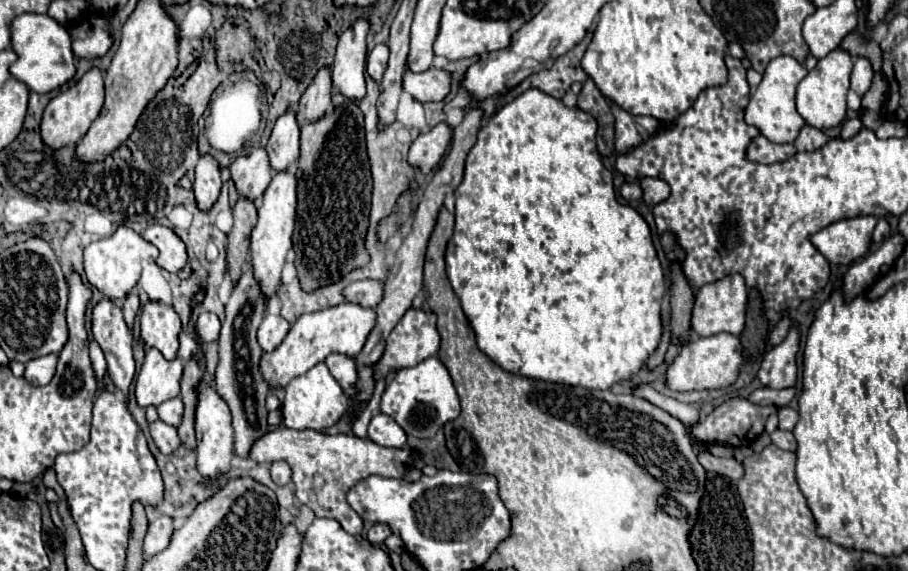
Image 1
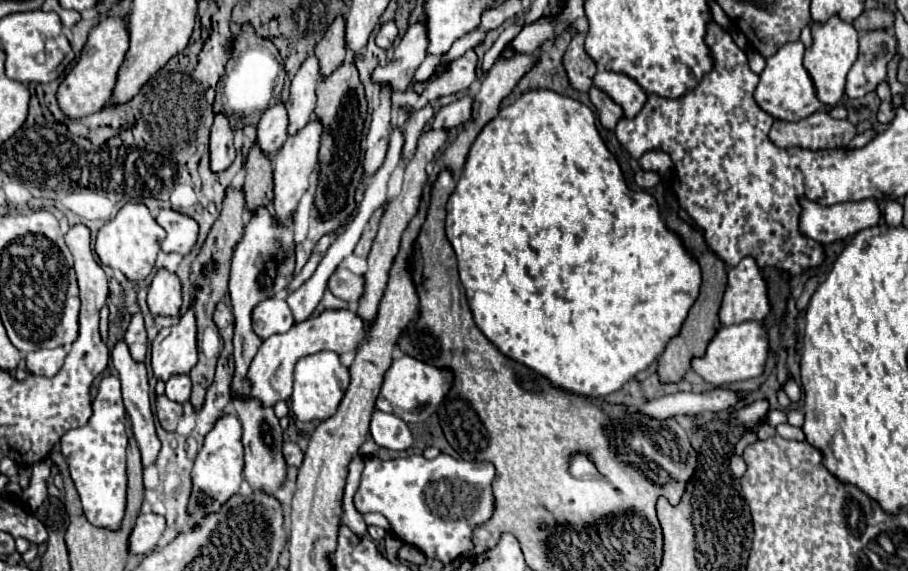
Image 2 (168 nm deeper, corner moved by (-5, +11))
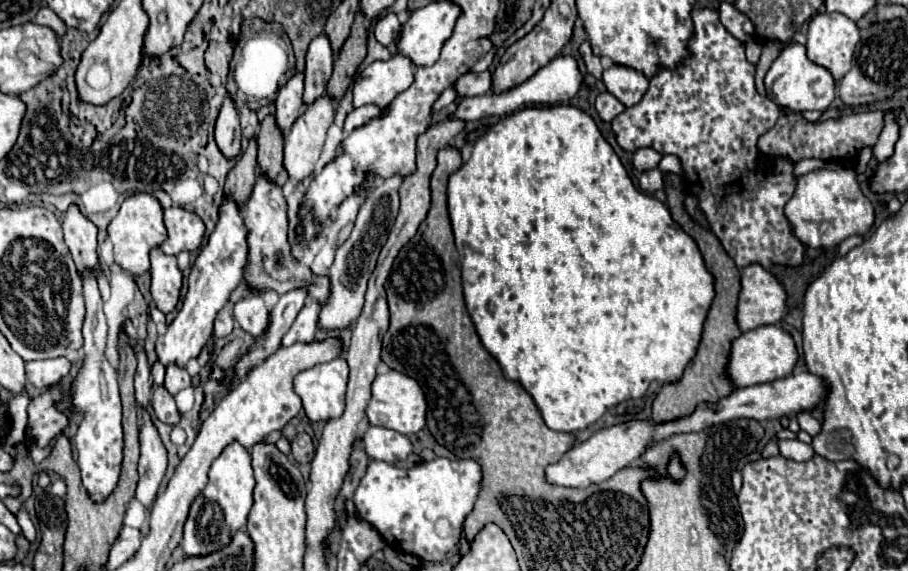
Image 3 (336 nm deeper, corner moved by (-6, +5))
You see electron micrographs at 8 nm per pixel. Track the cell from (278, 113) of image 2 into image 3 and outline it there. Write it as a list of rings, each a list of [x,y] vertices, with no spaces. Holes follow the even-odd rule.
[[[303,72],[291,76],[287,84],[279,90],[277,100],[275,100],[275,116],[277,116],[277,126],[281,128],[283,134],[289,132],[291,124],[297,120],[303,108]]]

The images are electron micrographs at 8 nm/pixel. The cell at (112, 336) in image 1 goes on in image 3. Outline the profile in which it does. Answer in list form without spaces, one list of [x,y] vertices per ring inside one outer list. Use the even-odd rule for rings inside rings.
[[[143,410],[145,424],[139,432],[139,442],[141,442],[141,458],[139,458],[139,482],[135,490],[135,498],[151,510],[161,486],[161,480],[167,470],[167,450],[147,414]]]

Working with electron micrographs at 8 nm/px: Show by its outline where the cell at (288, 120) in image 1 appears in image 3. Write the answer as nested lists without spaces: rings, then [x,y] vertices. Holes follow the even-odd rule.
[[[319,34],[307,52],[307,66],[305,66],[305,94],[303,102],[311,104],[317,96],[325,94],[327,82],[333,72],[333,50],[327,34]]]

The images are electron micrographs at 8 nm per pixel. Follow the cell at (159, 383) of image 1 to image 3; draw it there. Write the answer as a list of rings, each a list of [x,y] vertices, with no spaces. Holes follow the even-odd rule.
[[[225,196],[219,206],[219,222],[209,236],[207,244],[201,248],[191,274],[189,274],[189,290],[183,300],[183,308],[179,310],[177,318],[167,326],[167,332],[157,338],[157,356],[163,366],[177,364],[185,366],[191,358],[197,358],[201,348],[213,334],[213,320],[217,312],[229,302],[231,292],[243,280],[243,268],[247,264],[247,234],[249,230],[243,224],[241,206]]]

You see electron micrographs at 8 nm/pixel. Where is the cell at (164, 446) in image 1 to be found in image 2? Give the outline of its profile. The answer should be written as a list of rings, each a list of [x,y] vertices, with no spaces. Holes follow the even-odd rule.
[[[158,396],[156,398],[156,416],[160,426],[166,432],[176,432],[176,424],[182,418],[182,406],[178,402],[168,400],[166,396]]]

